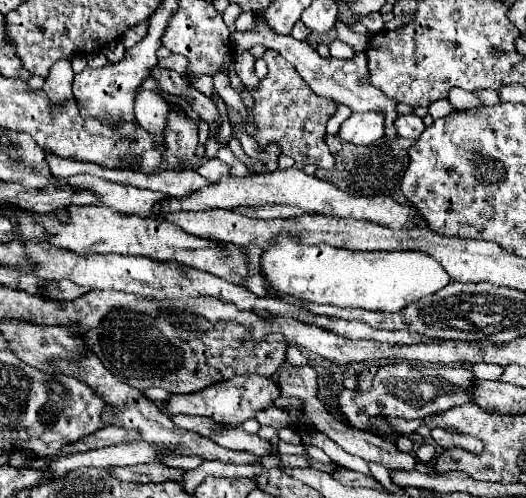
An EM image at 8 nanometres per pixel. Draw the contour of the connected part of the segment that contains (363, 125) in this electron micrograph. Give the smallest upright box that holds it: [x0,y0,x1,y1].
[339,113,383,145]

